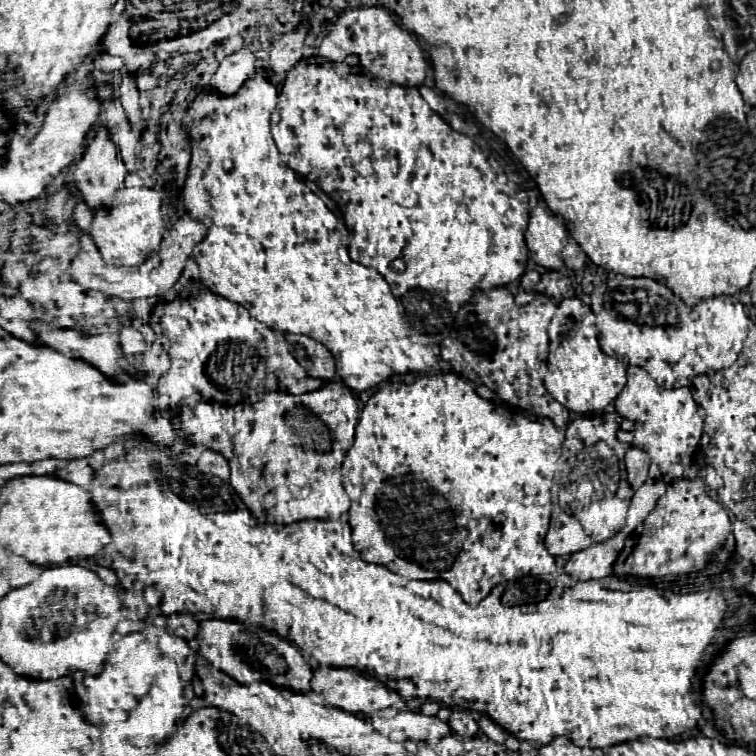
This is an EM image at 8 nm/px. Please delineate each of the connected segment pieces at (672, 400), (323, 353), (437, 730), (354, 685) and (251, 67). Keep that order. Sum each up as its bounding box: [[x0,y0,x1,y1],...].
[[614,366,704,478],[286,334,338,380],[372,712,450,746],[312,666,390,716],[214,48,258,94]]

